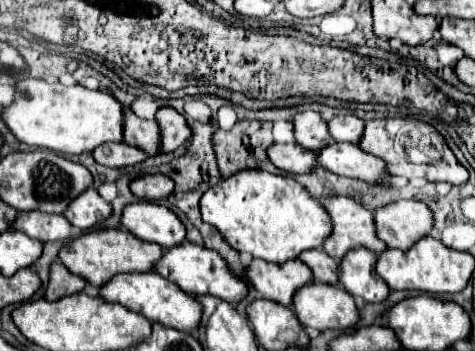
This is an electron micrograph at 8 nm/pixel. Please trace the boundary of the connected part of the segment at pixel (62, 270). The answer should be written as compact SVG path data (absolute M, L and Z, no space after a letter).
M55 262L55 266L51 268L51 280L49 280L49 286L45 290L45 298L47 300L59 300L63 296L83 292L85 286L87 286L85 278L69 272L61 262Z

